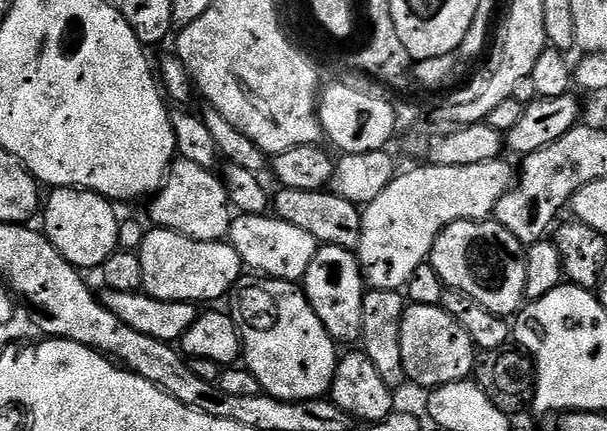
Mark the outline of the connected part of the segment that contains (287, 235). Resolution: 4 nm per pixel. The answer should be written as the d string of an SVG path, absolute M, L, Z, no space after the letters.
M267 214L235 216L231 220L227 238L247 268L252 267L254 269L251 270L255 272L295 283L305 278L308 267L320 247L320 243L300 227L284 223L277 216Z

